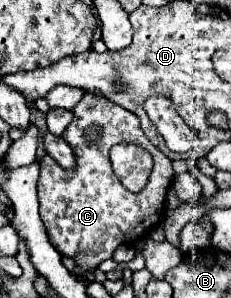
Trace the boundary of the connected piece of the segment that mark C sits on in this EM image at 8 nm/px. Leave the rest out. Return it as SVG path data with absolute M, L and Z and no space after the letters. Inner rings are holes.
M84 93L82 103L74 107L74 119L62 133L62 139L74 149L74 173L62 169L48 154L40 160L40 215L48 229L52 245L68 257L74 257L82 269L96 269L104 259L110 259L122 243L132 243L140 233L148 235L160 221L166 189L172 179L172 161L156 149L144 135L134 113L110 103L106 97ZM118 143L134 143L146 149L154 159L152 175L140 193L130 193L112 171L110 149Z

